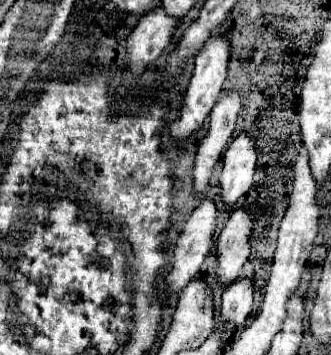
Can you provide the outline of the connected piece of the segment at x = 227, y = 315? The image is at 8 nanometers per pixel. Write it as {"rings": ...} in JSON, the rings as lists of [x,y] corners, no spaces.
{"rings":[[[237,279],[223,293],[221,323],[241,327],[253,309],[253,283],[249,279]]]}

